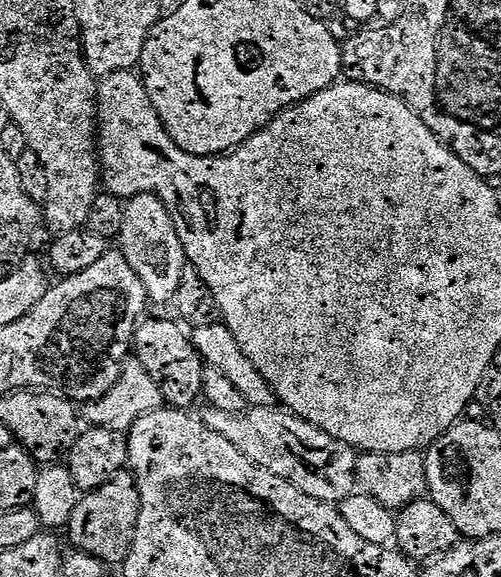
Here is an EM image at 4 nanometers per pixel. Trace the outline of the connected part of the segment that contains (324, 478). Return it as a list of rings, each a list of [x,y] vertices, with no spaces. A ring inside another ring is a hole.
[[[210,407],[203,409],[199,416],[204,425],[223,435],[227,443],[239,447],[239,451],[243,451],[251,463],[263,467],[263,471],[271,471],[271,475],[279,475],[279,479],[299,487],[303,495],[311,495],[311,499],[320,501],[340,503],[357,489],[355,467],[358,450],[327,435],[327,431],[319,431],[319,427],[307,423],[294,413],[281,407],[249,407],[242,413],[228,413]]]

